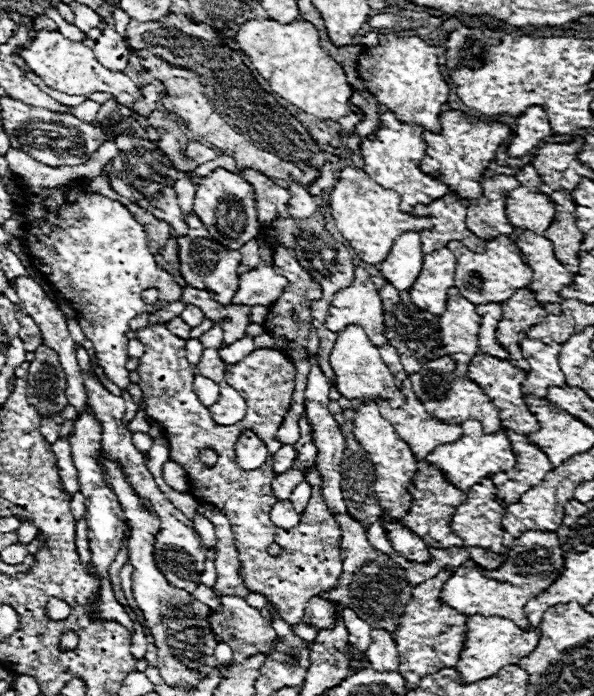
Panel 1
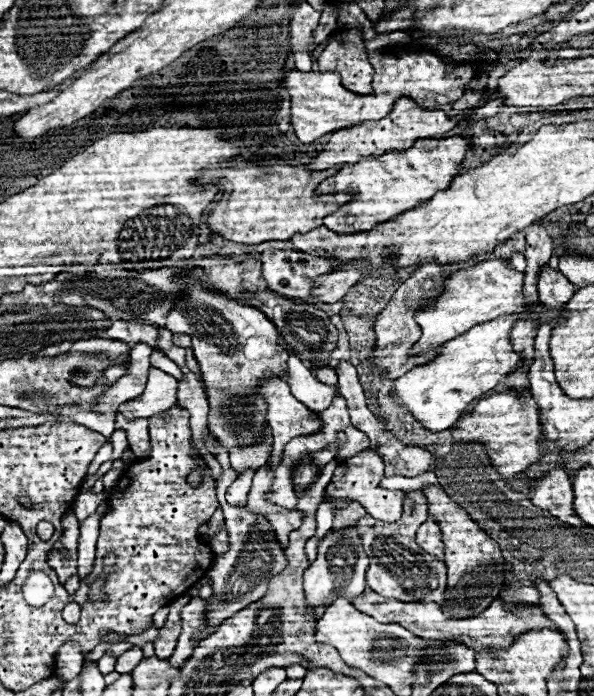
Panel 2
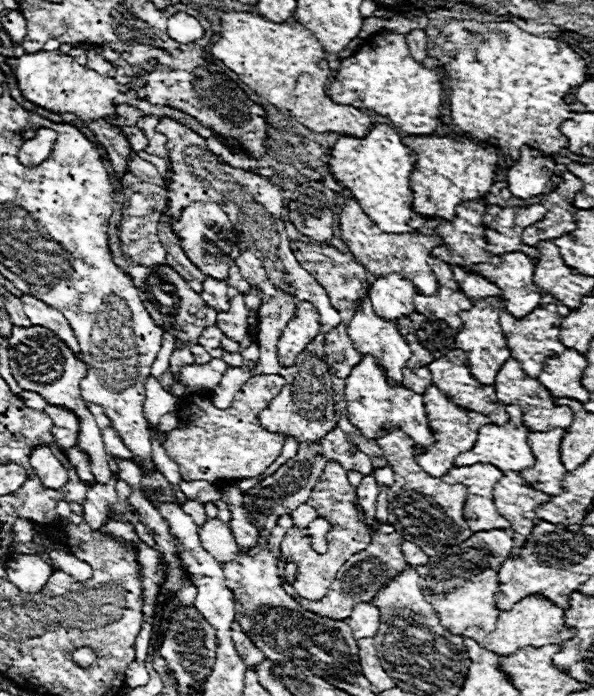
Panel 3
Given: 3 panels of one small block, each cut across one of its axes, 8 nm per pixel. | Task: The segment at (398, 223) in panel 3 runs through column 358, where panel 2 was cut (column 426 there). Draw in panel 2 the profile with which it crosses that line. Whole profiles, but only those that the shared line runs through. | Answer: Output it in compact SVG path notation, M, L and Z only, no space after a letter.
M452 136L452 138L418 138L414 142L414 146L404 150L404 152L386 152L386 154L382 154L378 158L362 158L358 164L344 164L344 168L336 176L330 176L330 178L322 180L322 184L318 186L318 192L322 192L322 194L348 192L348 194L354 194L354 200L344 204L332 216L328 216L324 220L324 226L332 228L334 232L340 232L340 234L366 232L366 230L382 224L382 222L394 220L396 216L408 212L410 208L426 204L436 192L444 190L444 188L448 188L448 184L452 184L450 180L460 174L462 162L464 162L464 158L470 152L472 152L472 144L468 142L468 138L462 138L462 136Z

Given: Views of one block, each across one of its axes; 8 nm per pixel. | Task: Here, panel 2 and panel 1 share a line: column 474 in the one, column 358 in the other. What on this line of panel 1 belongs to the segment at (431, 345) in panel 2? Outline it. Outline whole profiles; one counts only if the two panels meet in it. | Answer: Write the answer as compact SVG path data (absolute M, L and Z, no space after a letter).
M356 266L354 268L354 280L348 288L342 288L340 292L336 292L336 296L332 298L330 302L330 308L328 308L328 316L326 316L326 328L332 330L332 332L338 332L340 328L346 328L350 324L356 324L356 326L362 326L364 332L368 334L368 338L372 340L372 344L376 344L378 348L384 346L388 340L384 336L384 310L382 310L382 298L378 296L378 290L376 286L372 284L370 280L370 274Z

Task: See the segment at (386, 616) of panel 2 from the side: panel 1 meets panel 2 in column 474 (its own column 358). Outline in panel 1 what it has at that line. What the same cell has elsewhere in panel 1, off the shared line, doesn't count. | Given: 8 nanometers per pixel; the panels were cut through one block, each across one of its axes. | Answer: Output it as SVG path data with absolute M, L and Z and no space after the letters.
M350 608L342 610L342 618L350 632L350 644L360 652L366 652L366 648L370 646L370 630L372 630L370 624L360 620L360 616L356 616L356 612Z

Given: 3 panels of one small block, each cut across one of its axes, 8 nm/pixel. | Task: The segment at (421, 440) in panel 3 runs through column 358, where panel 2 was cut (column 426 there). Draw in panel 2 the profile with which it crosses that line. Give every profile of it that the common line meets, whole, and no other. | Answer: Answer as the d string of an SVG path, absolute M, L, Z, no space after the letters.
M516 314L500 316L492 322L478 324L466 334L440 346L440 354L428 364L420 364L394 380L392 394L404 404L412 416L430 432L448 430L468 404L488 390L492 390L504 376L508 376L520 362L520 356L512 350L510 328L516 322Z

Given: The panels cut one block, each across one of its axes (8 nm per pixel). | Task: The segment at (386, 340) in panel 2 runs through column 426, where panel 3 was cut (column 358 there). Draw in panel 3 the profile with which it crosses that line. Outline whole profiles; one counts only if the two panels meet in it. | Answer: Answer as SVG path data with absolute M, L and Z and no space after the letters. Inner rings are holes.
M292 242L292 252L296 260L314 276L314 280L326 288L332 306L336 310L352 310L356 312L360 300L368 296L368 280L366 280L366 268L358 264L350 254L344 254L336 250L334 246L324 246L324 244L308 244L308 242ZM330 288L330 290L328 290ZM346 288L346 290L340 290ZM340 324L336 330L326 334L324 350L328 356L328 366L334 376L346 378L350 370L362 360L362 354L352 346L352 340L346 334L348 324Z

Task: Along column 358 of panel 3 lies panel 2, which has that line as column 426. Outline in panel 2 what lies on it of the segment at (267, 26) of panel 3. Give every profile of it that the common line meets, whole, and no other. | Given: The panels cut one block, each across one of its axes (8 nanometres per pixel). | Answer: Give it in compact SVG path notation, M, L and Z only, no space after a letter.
M400 98L394 104L394 110L388 118L382 118L378 122L366 122L362 126L342 128L342 130L334 132L330 142L324 144L324 150L310 164L306 164L306 168L328 170L336 164L346 164L346 162L354 164L356 160L362 160L364 156L382 156L384 152L390 152L390 150L406 150L412 140L442 136L444 132L452 130L456 126L456 122L458 122L458 118L450 120L442 110L424 110L414 100Z

